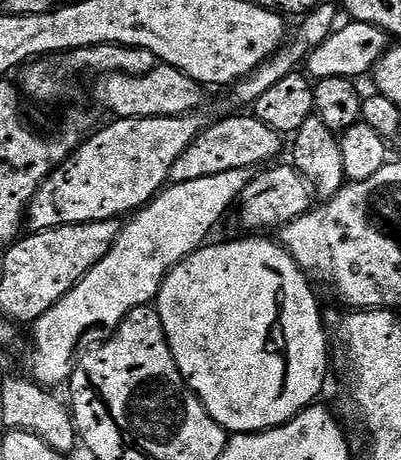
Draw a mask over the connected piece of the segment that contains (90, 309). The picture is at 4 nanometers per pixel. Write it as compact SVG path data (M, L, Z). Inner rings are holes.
M246 167L245 169L229 169L229 173L213 173L213 177L197 177L197 181L185 181L184 183L171 183L170 185L163 188L146 207L134 212L122 224L117 241L113 245L113 249L109 249L109 253L105 253L105 257L101 257L101 261L97 261L97 265L93 265L93 269L89 269L89 273L85 273L82 283L79 283L70 291L65 297L61 297L61 301L57 301L57 305L53 305L53 309L49 309L44 313L41 318L36 319L33 324L33 330L35 330L35 352L31 355L31 375L30 378L34 382L48 388L48 389L59 389L62 385L70 384L71 375L75 372L75 365L77 362L77 356L80 353L86 353L99 346L100 343L106 343L108 339L114 335L119 324L127 318L128 313L138 307L146 307L158 296L161 285L165 281L165 277L170 273L171 270L178 263L189 258L194 251L198 251L200 247L204 246L212 238L211 230L222 221L227 215L227 210L236 206L239 194L245 189L245 185L251 183L251 176L253 174L252 168Z

